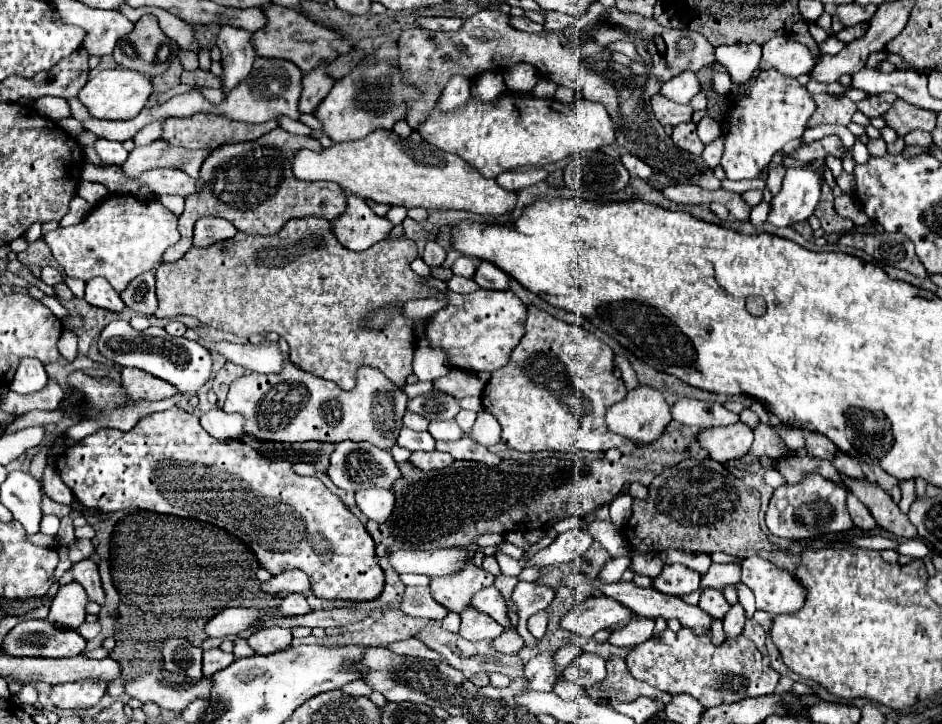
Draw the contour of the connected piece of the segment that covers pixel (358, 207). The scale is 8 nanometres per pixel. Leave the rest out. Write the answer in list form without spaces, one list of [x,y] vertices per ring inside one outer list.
[[[350,195],[346,211],[332,219],[332,231],[340,243],[352,251],[364,251],[374,243],[386,239],[394,225],[386,217],[378,217],[364,199]]]

